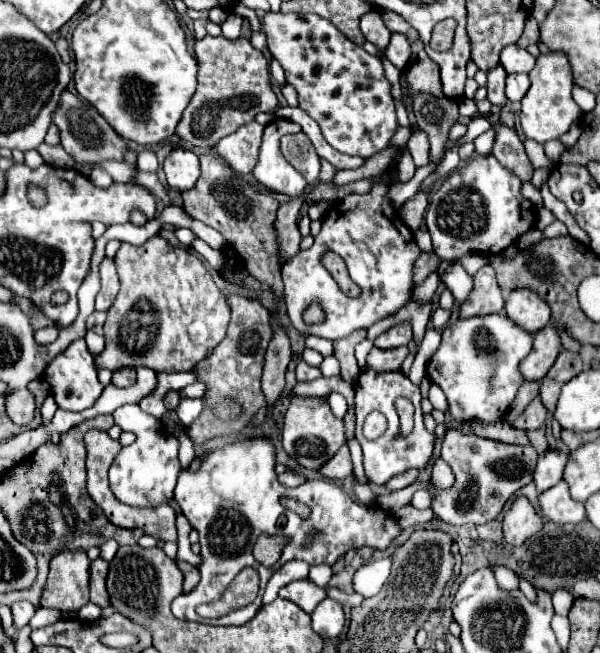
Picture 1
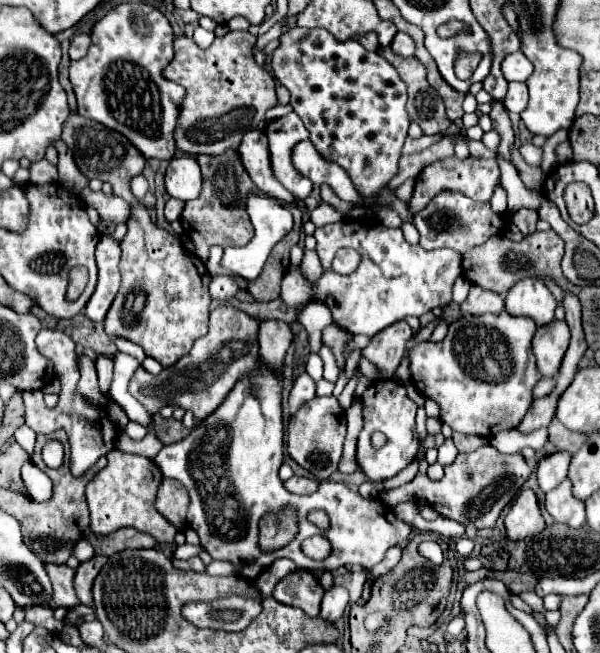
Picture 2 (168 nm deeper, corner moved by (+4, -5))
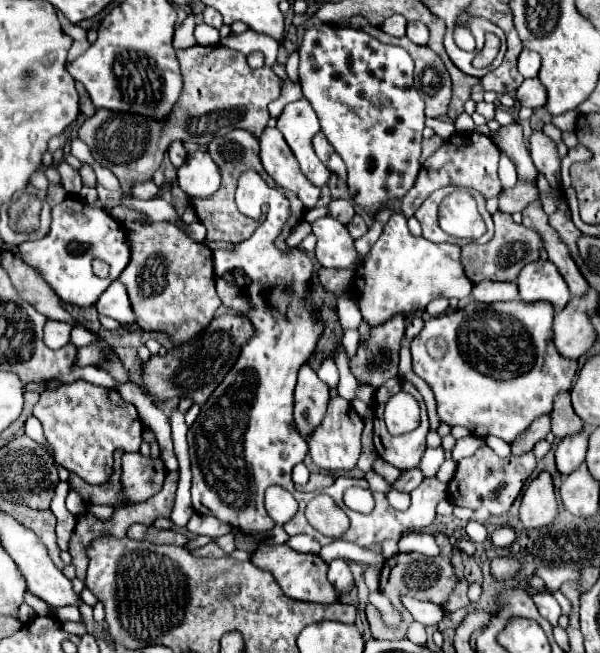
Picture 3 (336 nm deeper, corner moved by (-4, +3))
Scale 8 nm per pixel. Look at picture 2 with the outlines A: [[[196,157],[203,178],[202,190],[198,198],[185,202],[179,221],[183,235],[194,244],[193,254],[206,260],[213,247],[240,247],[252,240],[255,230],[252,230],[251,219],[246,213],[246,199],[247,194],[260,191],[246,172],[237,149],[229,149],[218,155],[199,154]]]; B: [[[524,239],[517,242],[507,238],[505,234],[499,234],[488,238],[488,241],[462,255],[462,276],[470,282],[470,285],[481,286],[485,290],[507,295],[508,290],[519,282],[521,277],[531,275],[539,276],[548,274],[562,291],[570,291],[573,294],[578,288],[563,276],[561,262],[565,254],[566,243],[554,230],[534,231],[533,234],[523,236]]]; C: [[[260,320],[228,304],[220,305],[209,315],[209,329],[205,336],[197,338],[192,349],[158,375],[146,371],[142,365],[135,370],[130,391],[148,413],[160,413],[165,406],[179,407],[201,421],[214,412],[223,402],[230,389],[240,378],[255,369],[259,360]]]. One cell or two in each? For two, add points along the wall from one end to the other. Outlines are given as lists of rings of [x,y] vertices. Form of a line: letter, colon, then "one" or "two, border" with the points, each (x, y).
A: one
B: one
C: one

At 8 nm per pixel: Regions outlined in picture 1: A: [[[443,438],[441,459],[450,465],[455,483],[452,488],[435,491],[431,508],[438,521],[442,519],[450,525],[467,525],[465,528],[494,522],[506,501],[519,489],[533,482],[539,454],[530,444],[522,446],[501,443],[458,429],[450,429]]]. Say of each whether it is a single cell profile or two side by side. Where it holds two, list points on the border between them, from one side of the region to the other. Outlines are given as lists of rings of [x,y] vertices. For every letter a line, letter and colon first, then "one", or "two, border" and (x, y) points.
A: one

